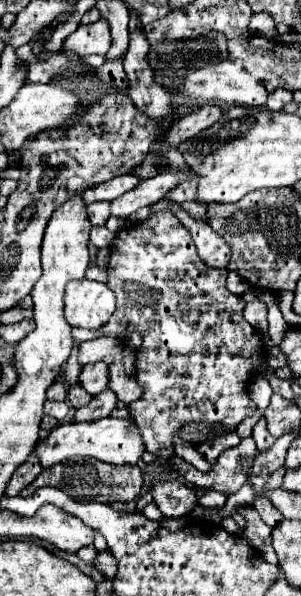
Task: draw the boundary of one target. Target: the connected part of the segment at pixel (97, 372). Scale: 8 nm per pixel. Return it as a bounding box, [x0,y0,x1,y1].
[79,362,109,394]

